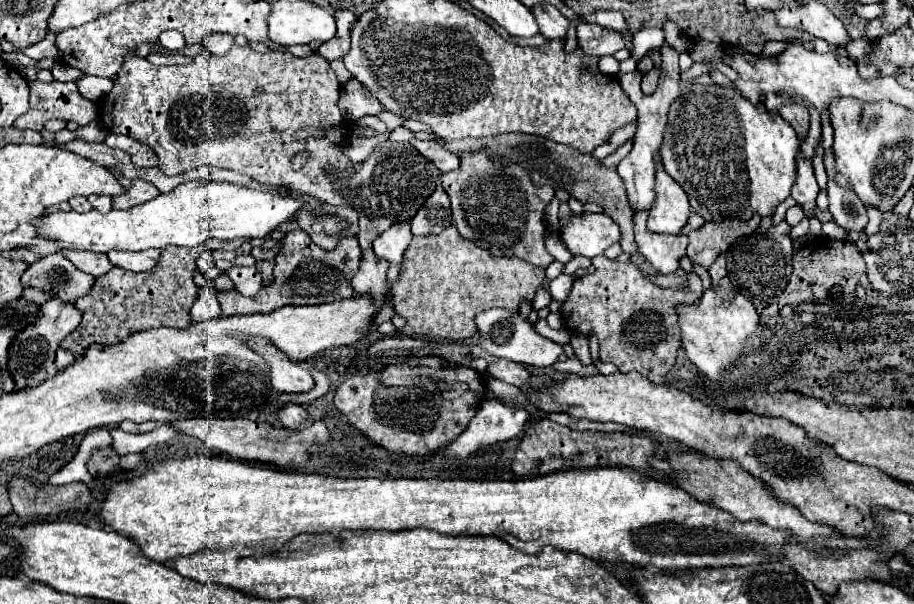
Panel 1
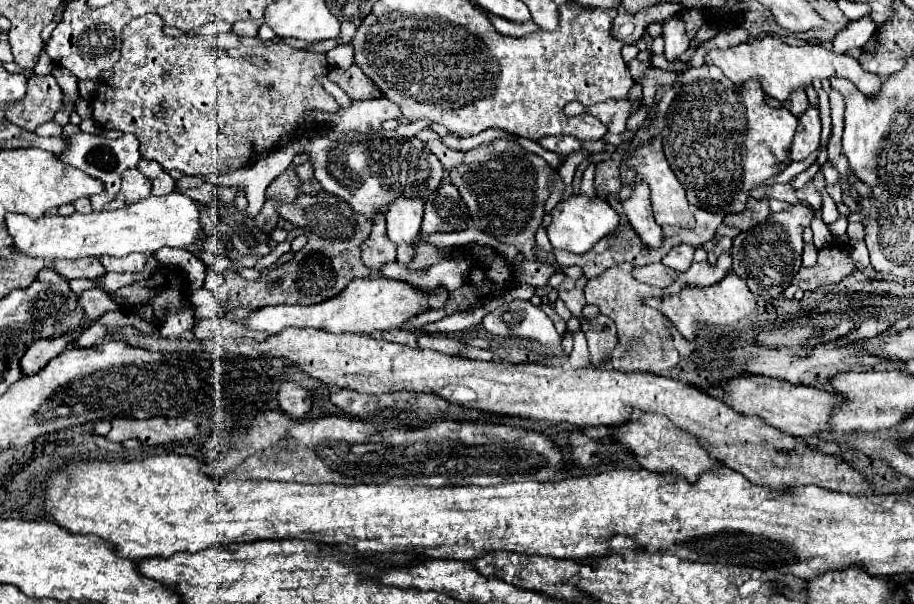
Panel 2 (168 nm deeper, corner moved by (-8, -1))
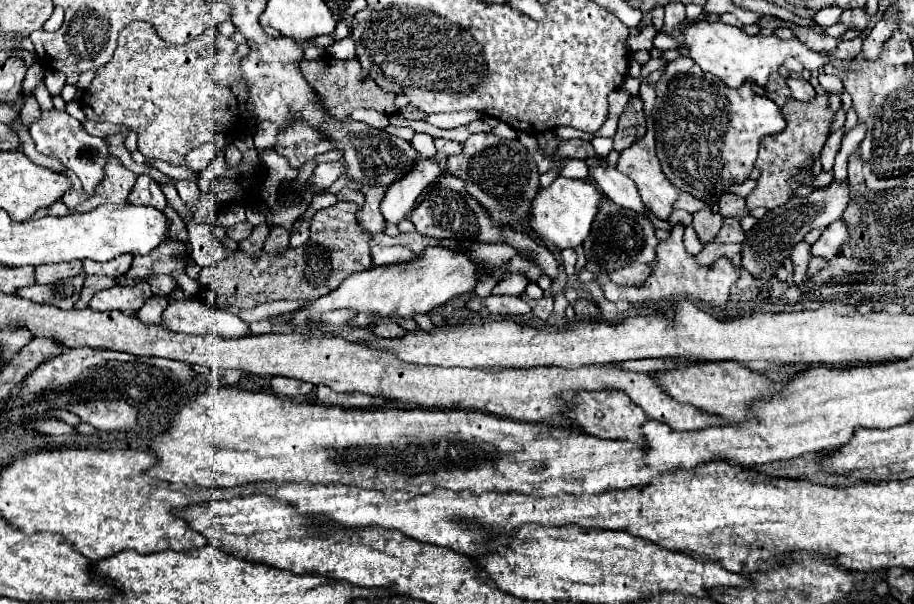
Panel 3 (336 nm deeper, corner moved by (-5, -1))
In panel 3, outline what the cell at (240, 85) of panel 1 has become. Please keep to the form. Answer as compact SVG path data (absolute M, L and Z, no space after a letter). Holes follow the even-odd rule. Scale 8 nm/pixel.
M133 21L123 29L123 33L119 33L119 45L113 59L103 65L103 69L97 69L91 87L83 91L79 103L87 119L107 121L135 131L139 137L137 149L143 157L159 159L177 167L185 167L185 155L191 149L211 141L217 131L233 129L239 119L251 127L251 113L255 111L255 105L249 101L247 81L241 73L237 43L231 37L199 35L185 45L171 45L155 33L149 21Z

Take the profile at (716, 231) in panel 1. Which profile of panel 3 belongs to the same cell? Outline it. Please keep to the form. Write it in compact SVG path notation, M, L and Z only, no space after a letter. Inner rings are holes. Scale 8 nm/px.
M819 95L815 101L809 101L809 105L803 105L795 99L787 101L787 105L781 111L787 117L787 129L783 133L763 137L763 141L759 143L759 157L755 167L761 169L761 177L757 179L757 187L747 195L747 211L757 207L773 209L773 207L785 205L791 199L791 189L787 185L789 177L795 177L797 181L807 185L813 181L813 173L805 169L805 161L809 157L815 159L821 153L823 143L827 141L829 125L835 115L827 107L827 97L819 97Z

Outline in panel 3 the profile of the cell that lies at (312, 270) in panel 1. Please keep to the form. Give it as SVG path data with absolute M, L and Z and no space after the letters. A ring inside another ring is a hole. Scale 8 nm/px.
M337 201L333 207L321 209L311 219L311 239L307 245L287 249L279 255L261 253L257 259L239 251L209 267L211 289L217 293L217 307L221 309L251 309L265 301L285 299L281 295L301 295L303 301L313 301L337 289L351 273L373 267L369 255L369 237L359 229L357 211L361 207L349 201Z

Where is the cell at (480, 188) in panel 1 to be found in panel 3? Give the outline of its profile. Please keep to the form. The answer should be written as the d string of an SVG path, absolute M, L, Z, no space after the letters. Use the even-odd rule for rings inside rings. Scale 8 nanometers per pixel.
M491 133L471 135L459 155L447 157L447 173L465 181L465 191L479 201L479 205L499 227L519 229L519 225L531 217L531 203L539 191L539 171L531 153L519 143L519 139L503 139Z

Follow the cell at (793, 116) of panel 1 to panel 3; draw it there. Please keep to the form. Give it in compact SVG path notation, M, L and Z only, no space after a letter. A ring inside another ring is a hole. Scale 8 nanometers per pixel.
M773 73L771 75L771 81L767 83L767 87L759 87L759 85L753 85L753 91L757 95L765 95L767 99L775 101L779 107L783 107L789 99L791 99L791 89L787 85L787 81L779 75L779 73Z

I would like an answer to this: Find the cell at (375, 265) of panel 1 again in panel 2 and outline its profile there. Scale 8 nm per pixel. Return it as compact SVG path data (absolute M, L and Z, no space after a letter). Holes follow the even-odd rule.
M376 213L372 233L370 233L368 241L362 243L362 261L374 273L378 273L384 263L396 261L396 245L386 237L384 213Z

